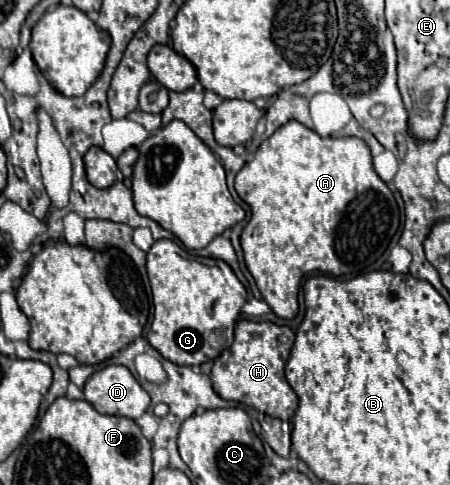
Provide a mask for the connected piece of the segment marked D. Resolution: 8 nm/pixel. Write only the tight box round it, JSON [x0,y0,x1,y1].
[84,365,150,419]

